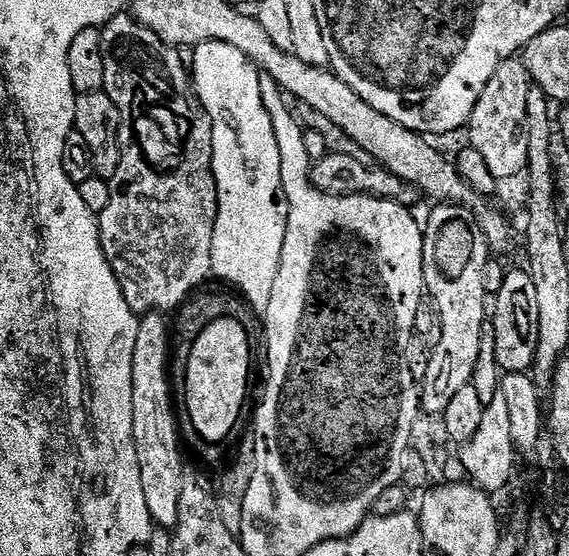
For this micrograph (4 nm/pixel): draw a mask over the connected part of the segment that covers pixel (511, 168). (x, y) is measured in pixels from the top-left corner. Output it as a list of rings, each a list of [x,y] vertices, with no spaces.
[[[522,58],[507,59],[501,65],[497,65],[497,73],[489,77],[489,85],[485,85],[485,93],[481,93],[471,114],[470,146],[475,147],[477,153],[481,153],[481,157],[485,157],[496,181],[527,170],[529,141],[526,106],[529,104],[532,86],[531,75]]]

